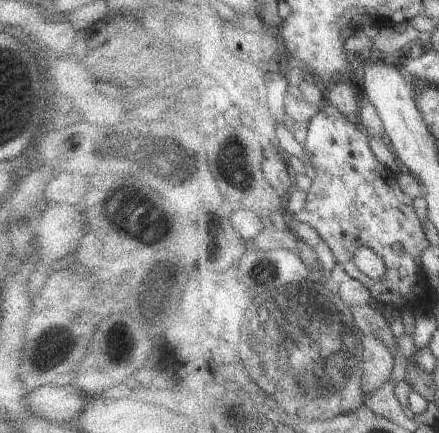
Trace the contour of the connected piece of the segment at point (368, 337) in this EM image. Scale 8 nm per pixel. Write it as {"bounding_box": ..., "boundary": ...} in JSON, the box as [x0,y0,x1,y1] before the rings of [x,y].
{"bounding_box":[363,333,396,398],"boundary":[[[364,333],[363,343],[366,358],[363,391],[367,398],[393,380],[396,355],[376,334]]]}

